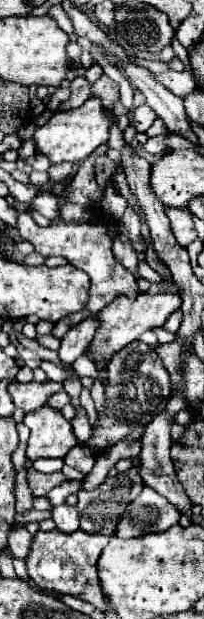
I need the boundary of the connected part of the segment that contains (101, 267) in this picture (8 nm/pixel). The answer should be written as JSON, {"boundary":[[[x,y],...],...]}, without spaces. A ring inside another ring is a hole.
{"boundary":[[[23,212],[19,214],[19,224],[17,224],[17,230],[21,234],[21,238],[29,240],[35,250],[43,256],[63,256],[69,260],[69,264],[81,268],[83,272],[87,272],[91,276],[91,292],[89,292],[89,304],[85,306],[83,312],[79,314],[73,314],[73,316],[67,316],[63,320],[59,320],[51,334],[55,338],[63,338],[65,332],[79,324],[83,318],[87,316],[93,316],[97,312],[101,312],[111,300],[115,300],[117,296],[129,296],[129,298],[135,298],[139,294],[139,288],[137,288],[137,282],[135,278],[115,260],[113,252],[111,252],[111,246],[113,246],[113,238],[109,236],[109,226],[103,222],[103,224],[63,224],[59,218],[53,220],[53,224],[49,228],[41,228],[37,226],[35,222],[29,222],[29,220],[23,220]]]}

